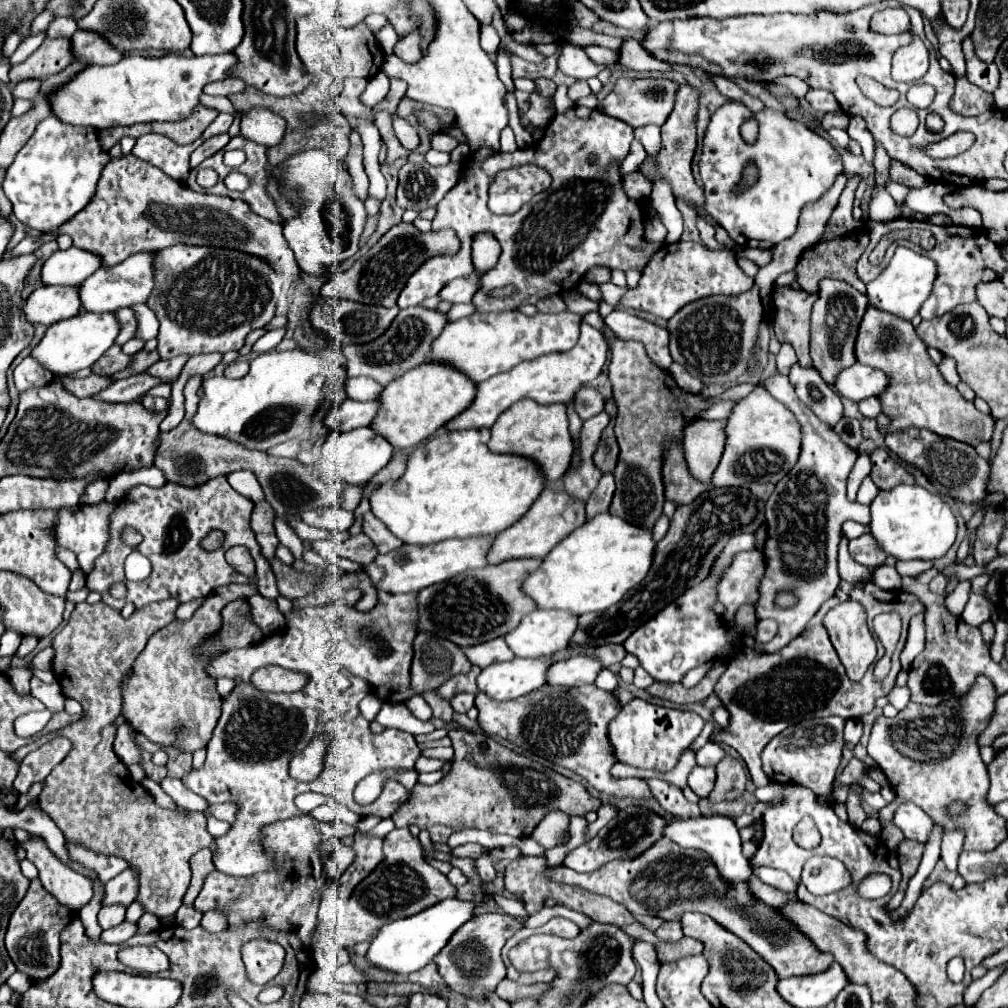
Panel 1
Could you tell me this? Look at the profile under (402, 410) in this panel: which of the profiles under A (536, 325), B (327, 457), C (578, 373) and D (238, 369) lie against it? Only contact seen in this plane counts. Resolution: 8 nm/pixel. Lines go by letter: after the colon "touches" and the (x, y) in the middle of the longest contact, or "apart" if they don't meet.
A: touches (454, 367)
B: touches (383, 436)
C: touches (466, 408)
D: apart

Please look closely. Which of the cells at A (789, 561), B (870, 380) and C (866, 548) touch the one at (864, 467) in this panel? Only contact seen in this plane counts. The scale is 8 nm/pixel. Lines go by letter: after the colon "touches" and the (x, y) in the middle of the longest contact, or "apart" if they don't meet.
A: touches (847, 481)
B: apart
C: apart

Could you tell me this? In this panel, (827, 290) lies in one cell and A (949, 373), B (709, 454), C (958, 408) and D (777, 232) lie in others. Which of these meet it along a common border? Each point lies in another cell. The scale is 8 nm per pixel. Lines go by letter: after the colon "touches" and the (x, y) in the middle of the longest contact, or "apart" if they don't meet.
A: apart
B: apart
C: touches (857, 334)
D: apart

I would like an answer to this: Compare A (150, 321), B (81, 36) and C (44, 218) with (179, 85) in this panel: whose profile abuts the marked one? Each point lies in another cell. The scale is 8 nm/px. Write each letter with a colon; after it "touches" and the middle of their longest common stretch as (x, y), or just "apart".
A: apart
B: touches (107, 64)
C: touches (74, 124)

